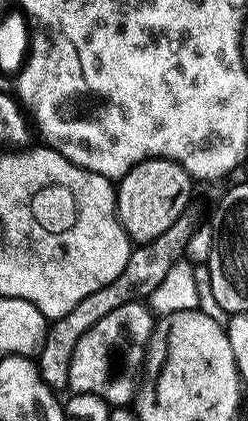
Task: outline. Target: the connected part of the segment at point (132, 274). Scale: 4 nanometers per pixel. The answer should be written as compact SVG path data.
M190 212L182 214L180 220L176 220L176 224L168 228L168 232L156 236L156 240L135 245L130 251L128 264L124 264L124 272L120 272L120 276L116 276L112 284L104 284L104 288L96 288L96 292L84 296L84 300L80 300L80 304L76 304L72 312L53 319L49 323L46 339L36 354L36 365L42 381L52 391L60 392L62 389L65 391L69 387L72 352L80 336L84 336L84 332L88 332L88 328L92 328L96 320L104 320L108 312L116 312L116 308L129 302L149 299L150 295L156 292L156 288L160 288L160 280L168 276L168 268L172 268L172 264L178 262L180 257L186 254L186 245L196 229L192 214Z

